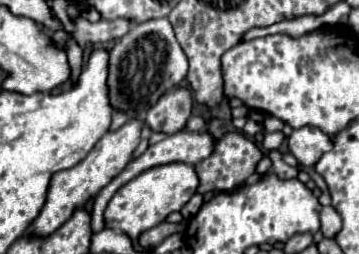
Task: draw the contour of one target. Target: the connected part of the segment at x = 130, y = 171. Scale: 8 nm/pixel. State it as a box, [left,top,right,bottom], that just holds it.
[92,132,214,234]

